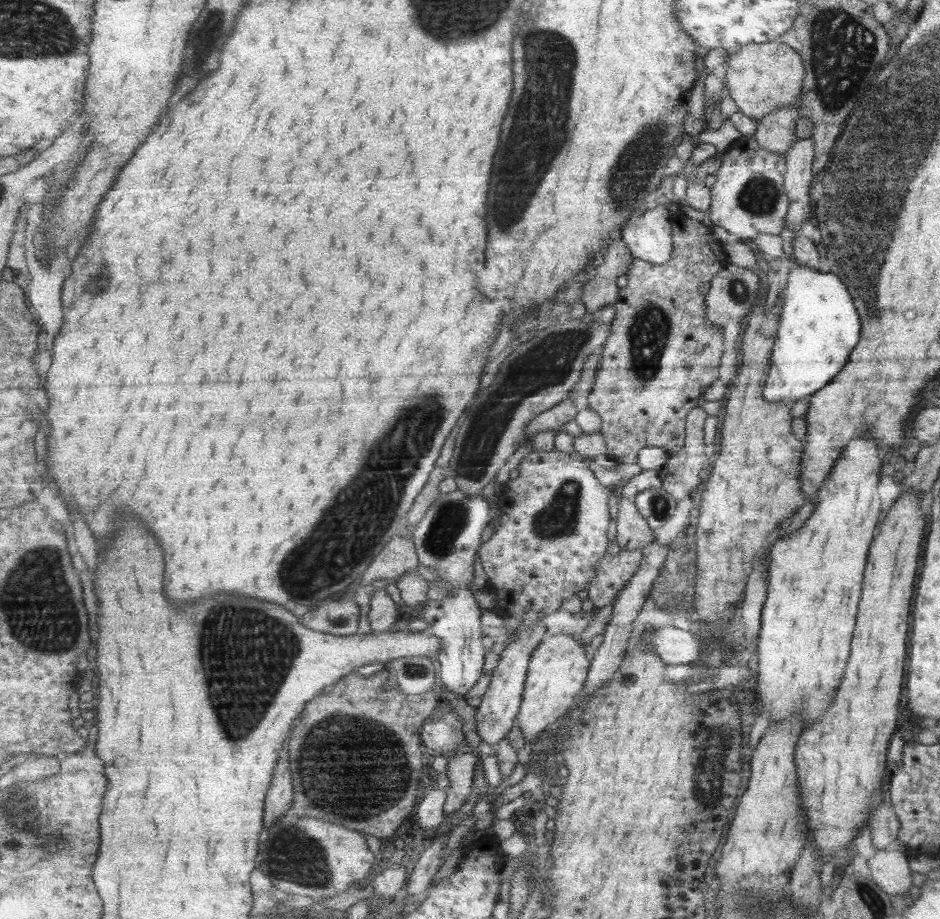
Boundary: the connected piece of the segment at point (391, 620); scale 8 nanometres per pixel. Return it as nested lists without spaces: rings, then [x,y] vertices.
[[[376,588],[371,599],[369,622],[374,633],[390,631],[401,618],[396,600],[388,594],[385,588]]]

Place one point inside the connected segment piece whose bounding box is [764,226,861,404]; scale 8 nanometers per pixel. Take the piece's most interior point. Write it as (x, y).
(819, 326)

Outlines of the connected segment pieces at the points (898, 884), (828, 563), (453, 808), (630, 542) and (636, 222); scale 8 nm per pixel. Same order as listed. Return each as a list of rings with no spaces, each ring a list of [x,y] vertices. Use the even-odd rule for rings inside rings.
[[[886,848],[877,850],[875,855],[867,860],[867,864],[871,878],[880,889],[889,895],[903,895],[915,891],[908,861],[907,853]]]
[[[867,432],[853,438],[835,462],[826,484],[822,484],[814,514],[797,532],[778,538],[770,550],[766,568],[767,597],[761,610],[760,642],[756,650],[758,670],[753,683],[759,710],[767,710],[770,721],[785,720],[801,710],[804,729],[811,720],[818,720],[827,711],[826,706],[834,698],[844,676],[862,594],[863,572],[882,518],[880,497],[876,492],[882,466],[878,449]]]
[[[465,747],[465,750],[458,752],[449,758],[449,768],[447,773],[450,778],[449,797],[445,807],[445,814],[452,816],[461,811],[470,796],[474,794],[474,774],[478,768],[479,753]]]
[[[624,496],[621,500],[617,534],[621,549],[634,551],[652,546],[656,541],[653,529],[649,520],[640,512],[637,502]]]
[[[658,205],[627,222],[621,236],[629,244],[635,258],[658,265],[672,261],[675,251],[672,217],[666,206]]]

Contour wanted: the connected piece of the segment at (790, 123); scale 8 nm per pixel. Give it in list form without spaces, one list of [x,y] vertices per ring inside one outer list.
[[[798,105],[779,108],[760,120],[754,138],[766,150],[784,156],[797,141],[795,126],[800,116]]]

